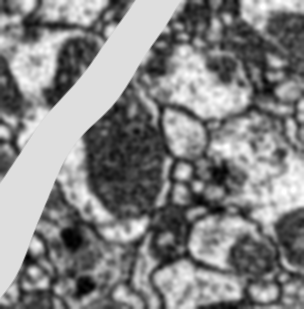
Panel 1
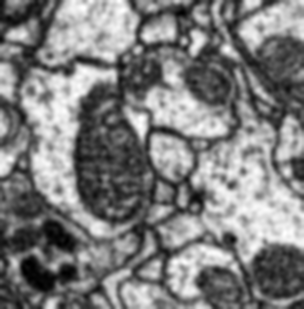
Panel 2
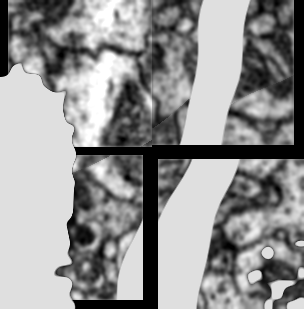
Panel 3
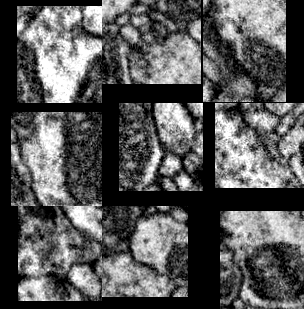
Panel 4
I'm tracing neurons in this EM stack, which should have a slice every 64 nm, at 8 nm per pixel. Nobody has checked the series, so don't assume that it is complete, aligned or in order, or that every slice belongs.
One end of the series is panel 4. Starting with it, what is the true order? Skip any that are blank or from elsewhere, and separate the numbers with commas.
4, 1, 2, 3

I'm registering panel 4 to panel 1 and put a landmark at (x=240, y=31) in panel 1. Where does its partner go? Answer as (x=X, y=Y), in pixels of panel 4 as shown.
(x=209, y=46)

